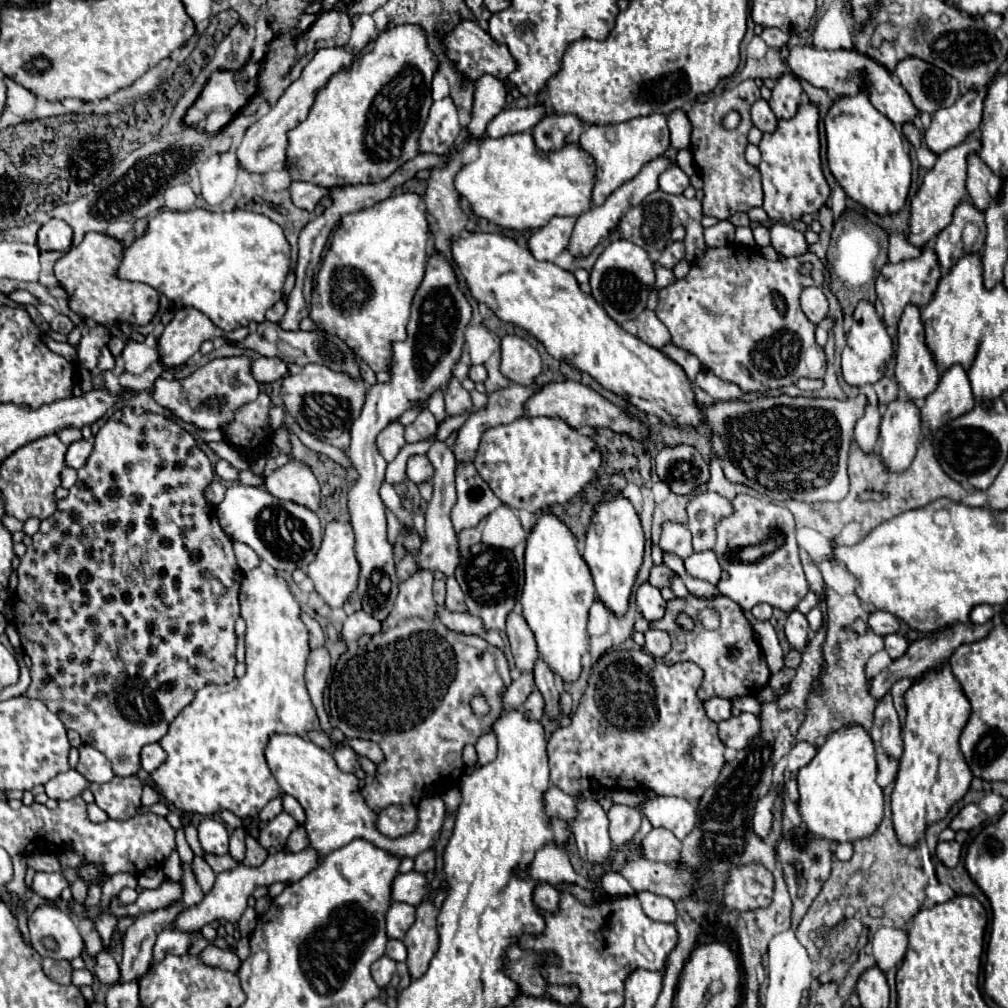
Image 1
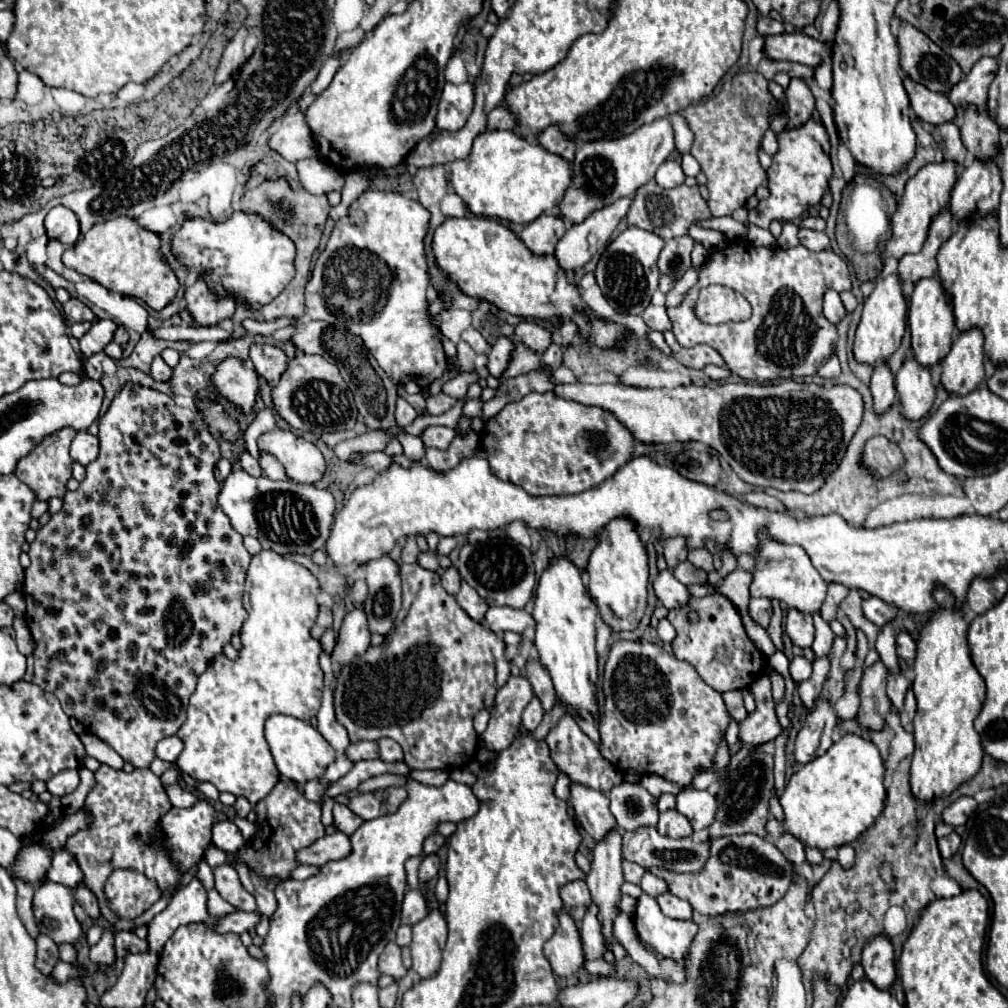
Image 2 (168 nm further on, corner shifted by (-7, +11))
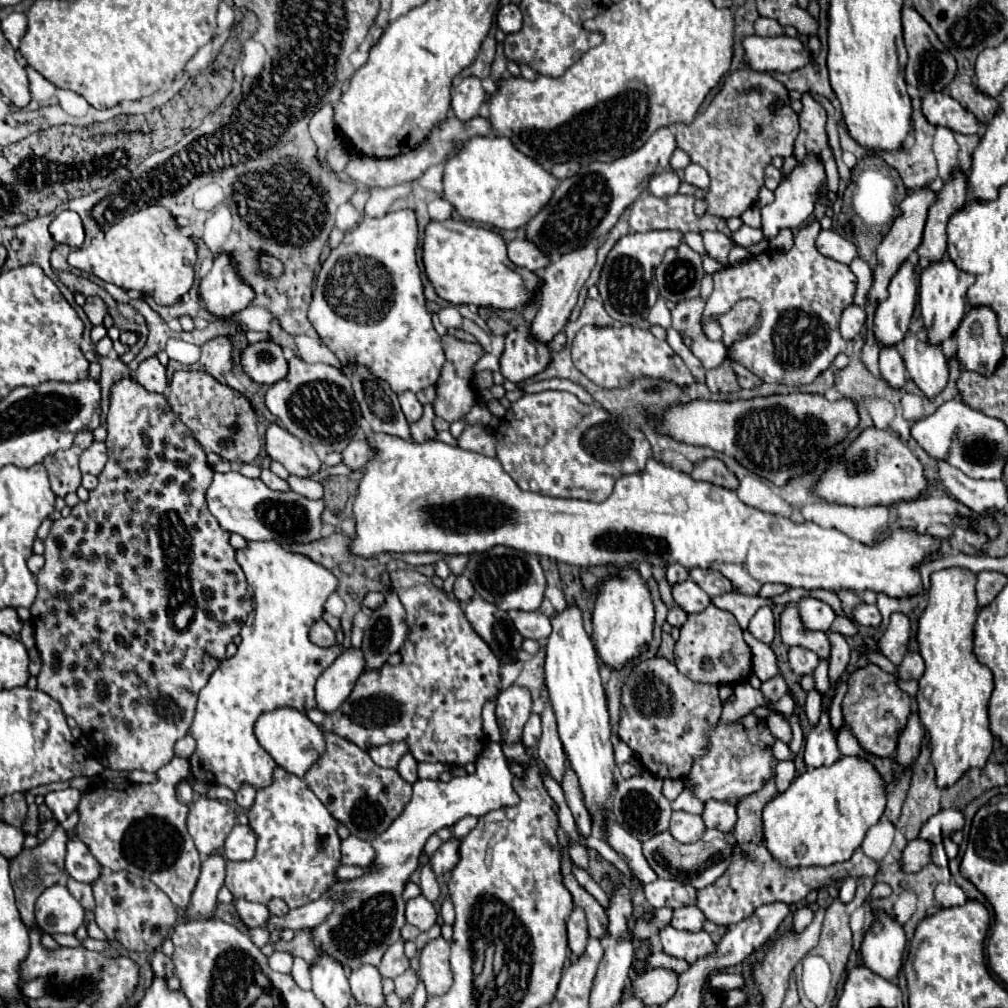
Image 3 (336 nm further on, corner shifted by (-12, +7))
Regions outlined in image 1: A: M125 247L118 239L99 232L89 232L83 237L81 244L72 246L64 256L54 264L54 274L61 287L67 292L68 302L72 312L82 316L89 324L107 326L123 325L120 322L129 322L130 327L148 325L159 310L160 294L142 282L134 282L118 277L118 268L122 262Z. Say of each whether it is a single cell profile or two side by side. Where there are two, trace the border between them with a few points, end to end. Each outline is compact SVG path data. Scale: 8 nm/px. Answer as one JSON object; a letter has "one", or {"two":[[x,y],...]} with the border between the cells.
{"A":"one"}

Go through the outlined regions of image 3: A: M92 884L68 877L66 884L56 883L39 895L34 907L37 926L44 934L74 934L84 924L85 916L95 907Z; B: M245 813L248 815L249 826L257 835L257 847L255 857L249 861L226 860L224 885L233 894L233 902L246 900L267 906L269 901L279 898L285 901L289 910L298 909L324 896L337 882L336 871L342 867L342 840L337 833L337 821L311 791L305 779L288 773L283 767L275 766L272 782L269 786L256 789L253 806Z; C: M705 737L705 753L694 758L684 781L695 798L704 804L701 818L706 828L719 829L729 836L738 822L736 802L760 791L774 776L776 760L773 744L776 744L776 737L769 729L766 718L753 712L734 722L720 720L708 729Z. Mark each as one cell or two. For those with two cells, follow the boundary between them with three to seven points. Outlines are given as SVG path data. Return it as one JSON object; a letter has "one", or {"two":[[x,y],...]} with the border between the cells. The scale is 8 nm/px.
{"A":{"two":[[66,884],[65,887],[68,892],[86,913]]},"B":"one","C":{"two":[[703,803],[707,800],[715,799],[730,801],[734,805]]}}

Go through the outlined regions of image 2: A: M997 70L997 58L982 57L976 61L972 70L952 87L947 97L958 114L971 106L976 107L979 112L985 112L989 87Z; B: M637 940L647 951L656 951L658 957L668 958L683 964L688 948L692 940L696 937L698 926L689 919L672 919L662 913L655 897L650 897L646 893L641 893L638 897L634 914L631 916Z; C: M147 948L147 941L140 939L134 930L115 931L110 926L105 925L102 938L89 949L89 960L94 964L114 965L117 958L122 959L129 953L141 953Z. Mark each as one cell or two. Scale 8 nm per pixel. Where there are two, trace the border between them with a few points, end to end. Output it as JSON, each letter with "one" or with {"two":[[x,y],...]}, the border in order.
{"A":"one","B":"one","C":{"two":[[113,930],[115,954],[117,957]]}}

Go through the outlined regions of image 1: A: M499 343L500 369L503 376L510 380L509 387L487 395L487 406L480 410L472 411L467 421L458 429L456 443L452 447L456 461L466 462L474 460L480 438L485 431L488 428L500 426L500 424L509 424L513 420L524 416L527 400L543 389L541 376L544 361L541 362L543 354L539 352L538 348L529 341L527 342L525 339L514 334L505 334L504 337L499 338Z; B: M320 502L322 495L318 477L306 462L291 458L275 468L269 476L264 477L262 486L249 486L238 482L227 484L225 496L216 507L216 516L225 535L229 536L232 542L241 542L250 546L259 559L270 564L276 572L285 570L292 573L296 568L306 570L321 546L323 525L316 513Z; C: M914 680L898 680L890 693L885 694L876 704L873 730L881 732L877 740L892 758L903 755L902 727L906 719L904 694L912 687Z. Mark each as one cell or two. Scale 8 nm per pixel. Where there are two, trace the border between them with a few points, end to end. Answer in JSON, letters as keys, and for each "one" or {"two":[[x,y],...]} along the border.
{"A":{"two":[[540,378],[538,377],[528,384],[510,383]]},"B":{"two":[[264,485],[267,490],[278,498],[295,501],[315,511]]},"C":{"two":[[890,693],[893,707],[902,724]]}}

